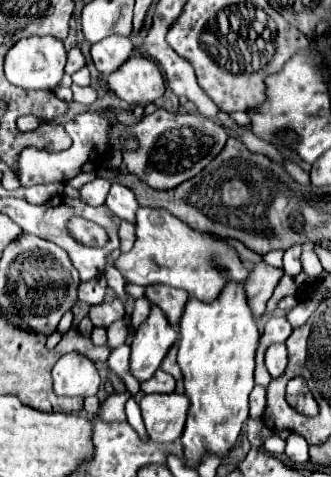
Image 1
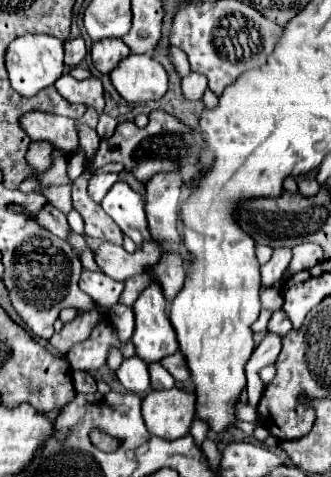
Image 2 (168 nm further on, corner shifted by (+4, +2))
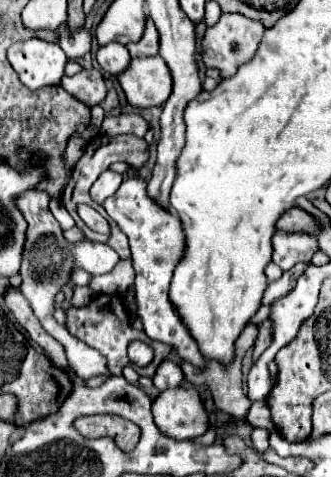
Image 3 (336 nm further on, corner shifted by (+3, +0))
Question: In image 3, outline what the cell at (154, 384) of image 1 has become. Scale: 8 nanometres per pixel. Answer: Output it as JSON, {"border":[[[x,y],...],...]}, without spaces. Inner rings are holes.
{"border":[[[165,359],[157,371],[155,371],[155,377],[153,377],[153,383],[159,391],[165,391],[165,389],[171,389],[171,387],[179,387],[183,381],[183,373],[179,369],[177,363]]]}

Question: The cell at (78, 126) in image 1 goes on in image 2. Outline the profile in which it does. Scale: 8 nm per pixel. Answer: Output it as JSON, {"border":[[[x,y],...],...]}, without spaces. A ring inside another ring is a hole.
{"border":[[[34,141],[28,149],[28,163],[36,171],[44,171],[44,167],[48,167],[48,151],[52,151],[52,147],[54,145],[48,141]]]}

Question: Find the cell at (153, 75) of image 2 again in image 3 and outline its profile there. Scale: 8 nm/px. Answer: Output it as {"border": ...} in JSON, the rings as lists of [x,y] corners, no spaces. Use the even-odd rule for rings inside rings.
{"border":[[[159,55],[131,59],[117,81],[133,107],[159,107],[171,95],[169,67]]]}

